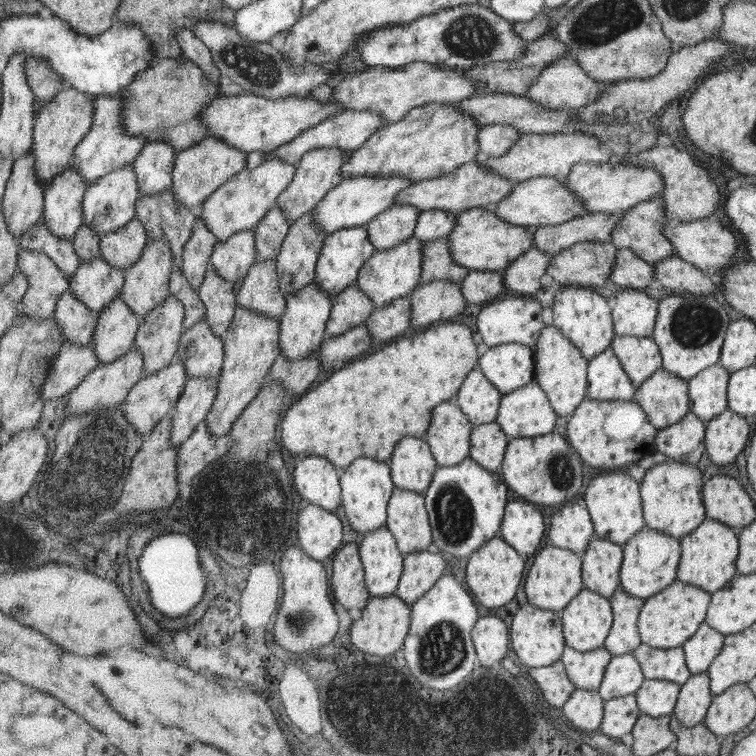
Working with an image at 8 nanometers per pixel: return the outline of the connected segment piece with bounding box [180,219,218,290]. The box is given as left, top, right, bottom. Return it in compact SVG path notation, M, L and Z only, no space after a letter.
M204 219L195 221L194 232L183 246L183 263L180 267L193 289L197 290L206 271L210 269L210 260L217 241L216 235L208 230Z

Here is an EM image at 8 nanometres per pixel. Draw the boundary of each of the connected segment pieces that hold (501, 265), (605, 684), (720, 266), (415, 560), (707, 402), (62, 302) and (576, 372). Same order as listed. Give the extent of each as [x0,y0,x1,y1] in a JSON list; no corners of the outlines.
[[448,207,533,271],[598,654,644,701],[664,218,738,273],[395,550,446,604],[690,363,730,422],[53,290,99,346],[536,321,590,416]]

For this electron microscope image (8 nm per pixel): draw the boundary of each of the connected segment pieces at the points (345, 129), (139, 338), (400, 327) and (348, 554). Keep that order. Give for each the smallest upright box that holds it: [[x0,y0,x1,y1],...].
[[247,110,385,170],[133,298,185,378],[364,295,411,342],[332,543,368,610]]

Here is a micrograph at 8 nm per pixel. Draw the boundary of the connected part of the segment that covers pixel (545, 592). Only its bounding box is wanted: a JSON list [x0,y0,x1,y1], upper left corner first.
[524,543,583,611]

